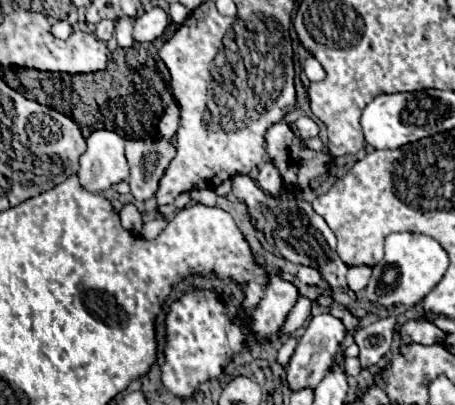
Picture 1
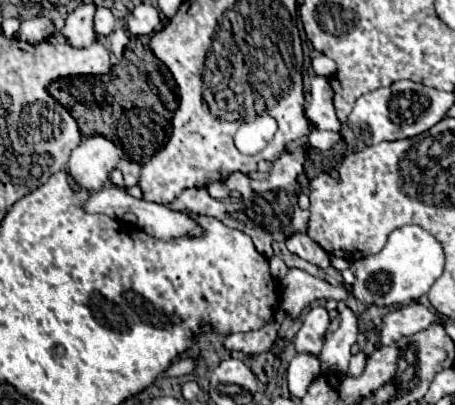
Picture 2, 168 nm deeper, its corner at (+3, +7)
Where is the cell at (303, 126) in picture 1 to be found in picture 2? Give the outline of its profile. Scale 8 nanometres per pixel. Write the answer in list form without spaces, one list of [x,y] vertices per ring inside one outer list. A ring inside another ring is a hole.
[[[316,75],[312,79],[310,95],[312,95],[312,101],[306,107],[306,117],[312,121],[312,125],[316,125],[316,129],[340,131],[340,121],[338,121],[334,105],[332,105],[334,91],[330,87],[330,79]]]

